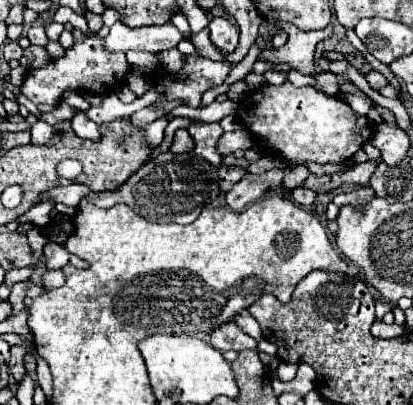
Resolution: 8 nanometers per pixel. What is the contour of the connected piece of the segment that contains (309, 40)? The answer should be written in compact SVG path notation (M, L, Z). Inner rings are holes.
M279 22L277 25L288 33L288 42L278 50L262 50L258 58L272 62L272 64L288 64L290 70L298 70L302 74L312 74L314 72L314 48L320 40L332 36L334 26L328 24L324 30L318 30L318 32L300 32L292 28L292 36L290 36L290 24Z

